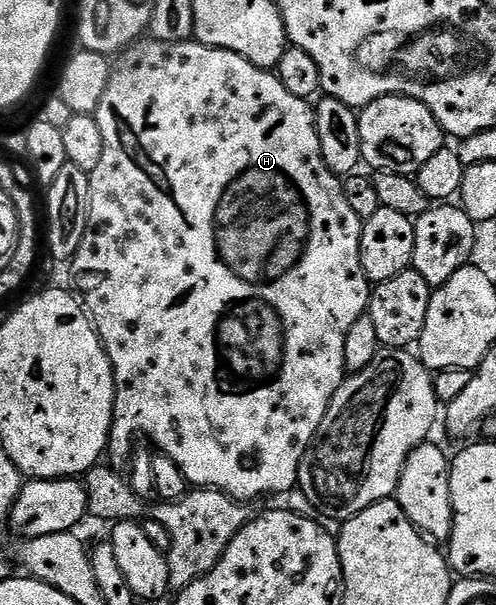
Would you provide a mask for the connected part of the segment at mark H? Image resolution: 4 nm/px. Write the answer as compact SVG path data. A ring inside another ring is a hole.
M139 39L121 53L110 67L108 79L108 91L104 91L104 99L100 99L100 107L97 111L97 119L100 123L100 132L104 134L104 156L100 158L100 164L96 171L88 174L90 178L90 198L88 199L88 227L84 231L84 239L72 258L74 265L74 285L77 296L80 298L86 314L94 324L98 337L102 340L102 346L106 348L108 359L112 363L114 372L114 422L110 428L110 444L108 457L115 466L122 467L129 462L138 437L141 433L147 433L151 437L153 448L161 456L172 459L180 471L184 471L187 482L191 486L204 489L218 489L226 493L235 501L250 503L253 497L266 497L269 493L285 495L298 485L298 472L304 455L310 450L310 444L314 442L314 436L318 433L320 423L336 395L336 391L346 380L348 374L344 363L344 339L348 339L348 331L356 319L360 319L367 312L372 292L372 282L364 275L364 267L360 263L360 239L362 238L361 219L348 207L348 199L344 199L342 181L324 163L324 155L320 151L320 135L316 131L314 122L315 106L310 101L296 99L284 88L284 83L269 69L261 69L248 59L236 55L227 49L213 49L193 39L180 43L164 43L153 39Z

